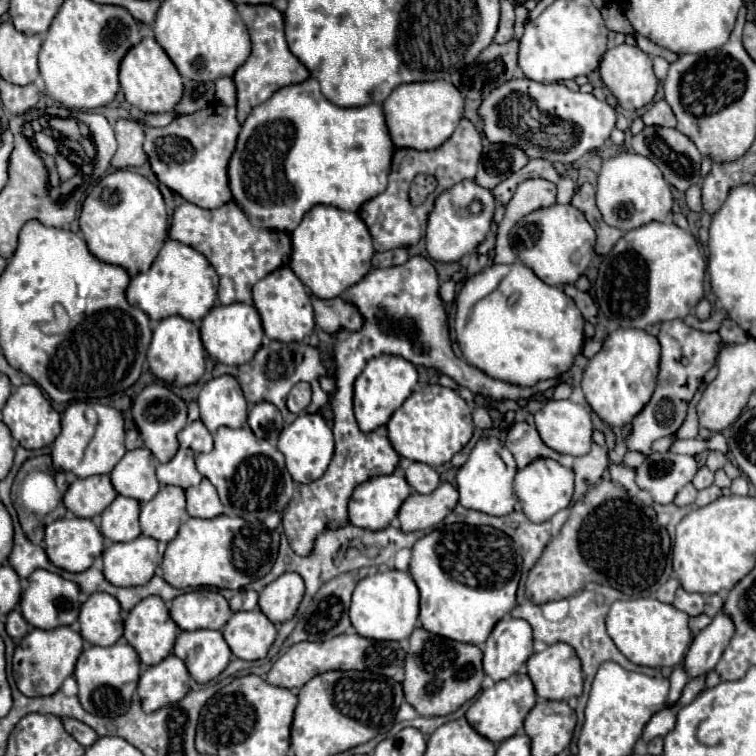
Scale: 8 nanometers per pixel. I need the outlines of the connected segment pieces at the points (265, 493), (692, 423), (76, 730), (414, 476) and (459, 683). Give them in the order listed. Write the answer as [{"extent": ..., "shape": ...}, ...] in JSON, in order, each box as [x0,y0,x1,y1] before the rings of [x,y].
[{"extent":[196,427,294,517],"shape":[[[250,427],[218,429],[214,435],[214,449],[196,455],[196,469],[216,487],[226,513],[238,517],[282,511],[294,493],[294,481],[284,467],[282,453],[268,441],[254,437]]]},{"extent":[676,383,706,439],"shape":[[[702,383],[694,395],[694,399],[690,401],[688,405],[688,415],[686,415],[686,421],[682,423],[682,427],[676,431],[676,439],[692,439],[698,435],[698,417],[696,417],[696,403],[700,401],[702,397],[702,391],[706,389],[706,383]]]},{"extent":[64,719,98,747],"shape":[[[64,719],[64,729],[84,747],[90,747],[98,737],[86,723],[76,721],[76,719]]]},{"extent":[406,463,440,495],"shape":[[[410,463],[410,467],[406,469],[406,481],[416,493],[424,493],[424,495],[432,493],[440,485],[438,473],[424,463]]]},{"extent":[404,629,482,717],"shape":[[[414,629],[404,661],[404,699],[424,717],[448,715],[460,709],[482,689],[482,651],[476,645],[450,641],[428,631]]]}]

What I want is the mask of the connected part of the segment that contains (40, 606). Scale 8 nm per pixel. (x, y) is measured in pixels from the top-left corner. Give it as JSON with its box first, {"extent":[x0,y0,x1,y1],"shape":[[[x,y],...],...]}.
{"extent":[20,569,80,629],"shape":[[[36,569],[28,577],[28,589],[22,593],[22,599],[20,599],[20,611],[22,611],[24,619],[36,629],[56,629],[62,625],[72,625],[80,611],[78,593],[80,593],[80,589],[72,581],[66,581],[64,577],[60,577],[56,573]]]}

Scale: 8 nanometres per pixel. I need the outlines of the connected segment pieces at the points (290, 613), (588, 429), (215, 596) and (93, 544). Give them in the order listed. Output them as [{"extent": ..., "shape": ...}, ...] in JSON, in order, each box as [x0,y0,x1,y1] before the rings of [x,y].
[{"extent":[258,573,304,623],"shape":[[[284,573],[260,591],[258,607],[272,623],[284,623],[294,617],[304,595],[302,577],[296,573]]]},{"extent":[536,399,592,455],"shape":[[[550,399],[536,415],[536,429],[546,447],[560,455],[586,455],[592,445],[592,421],[584,405]]]},{"extent":[170,589,232,631],"shape":[[[200,589],[178,595],[170,607],[172,621],[184,631],[214,629],[220,631],[232,617],[228,601],[216,591]]]},{"extent":[46,517,104,571],"shape":[[[64,517],[46,527],[46,555],[52,565],[70,571],[86,571],[104,549],[104,537],[90,519]]]}]

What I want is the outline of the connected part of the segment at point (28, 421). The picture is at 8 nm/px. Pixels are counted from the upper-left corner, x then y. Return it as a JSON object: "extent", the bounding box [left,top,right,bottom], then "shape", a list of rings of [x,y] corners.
{"extent":[2,385,60,449],"shape":[[[20,385],[18,389],[14,389],[2,409],[2,421],[10,429],[12,437],[24,449],[42,449],[50,443],[54,443],[54,439],[60,433],[60,415],[54,411],[54,407],[44,397],[44,393],[38,385]]]}

